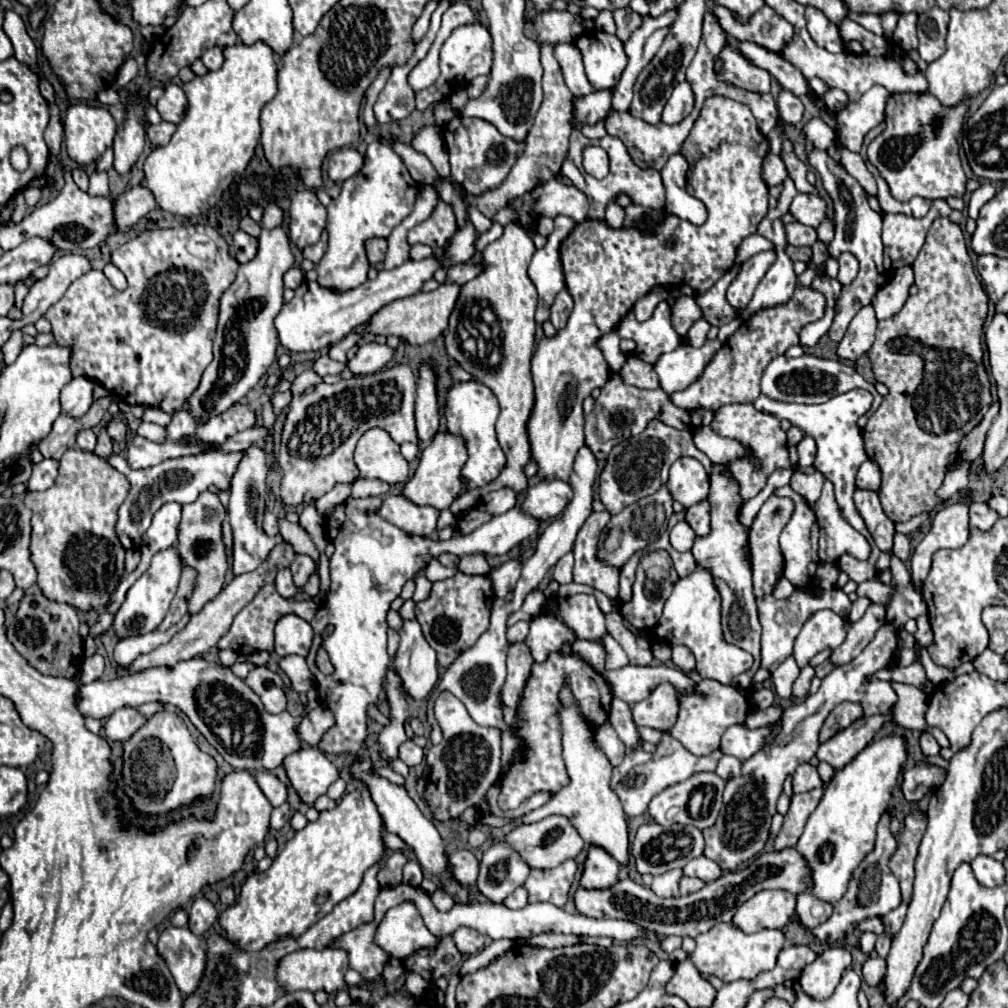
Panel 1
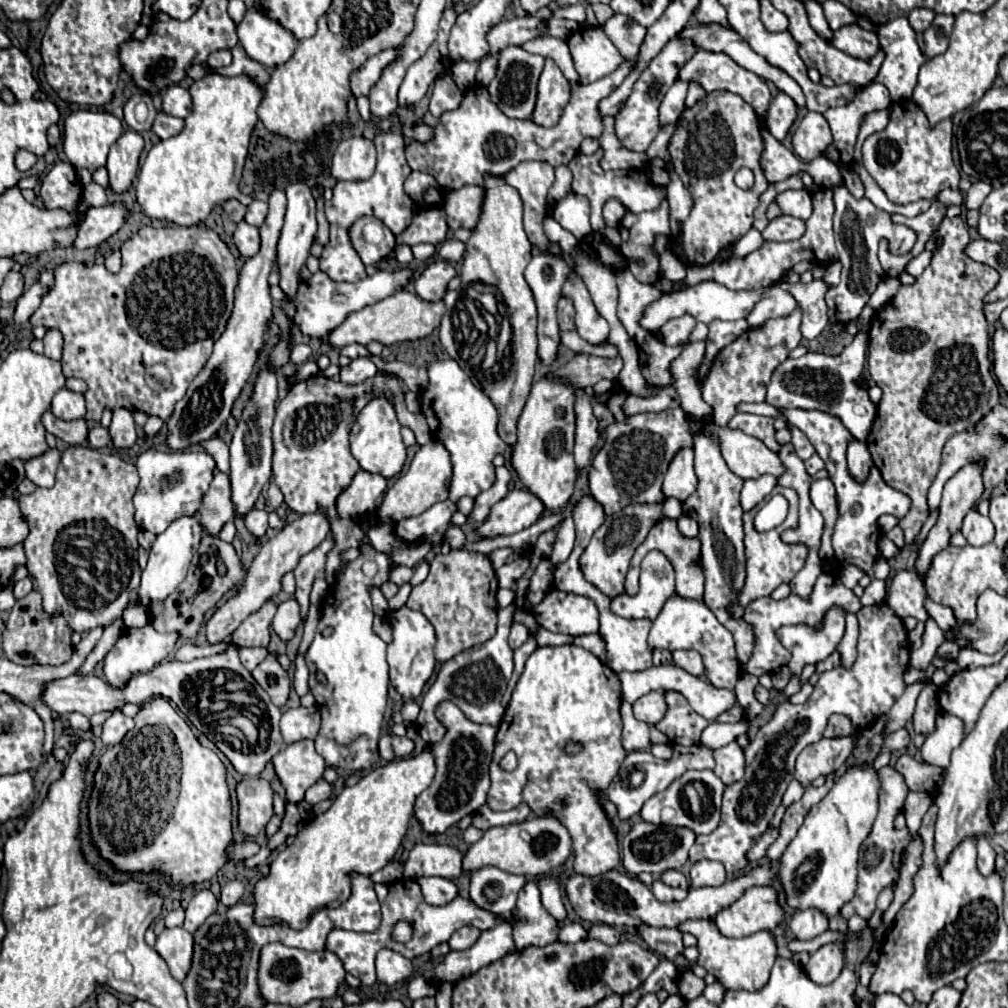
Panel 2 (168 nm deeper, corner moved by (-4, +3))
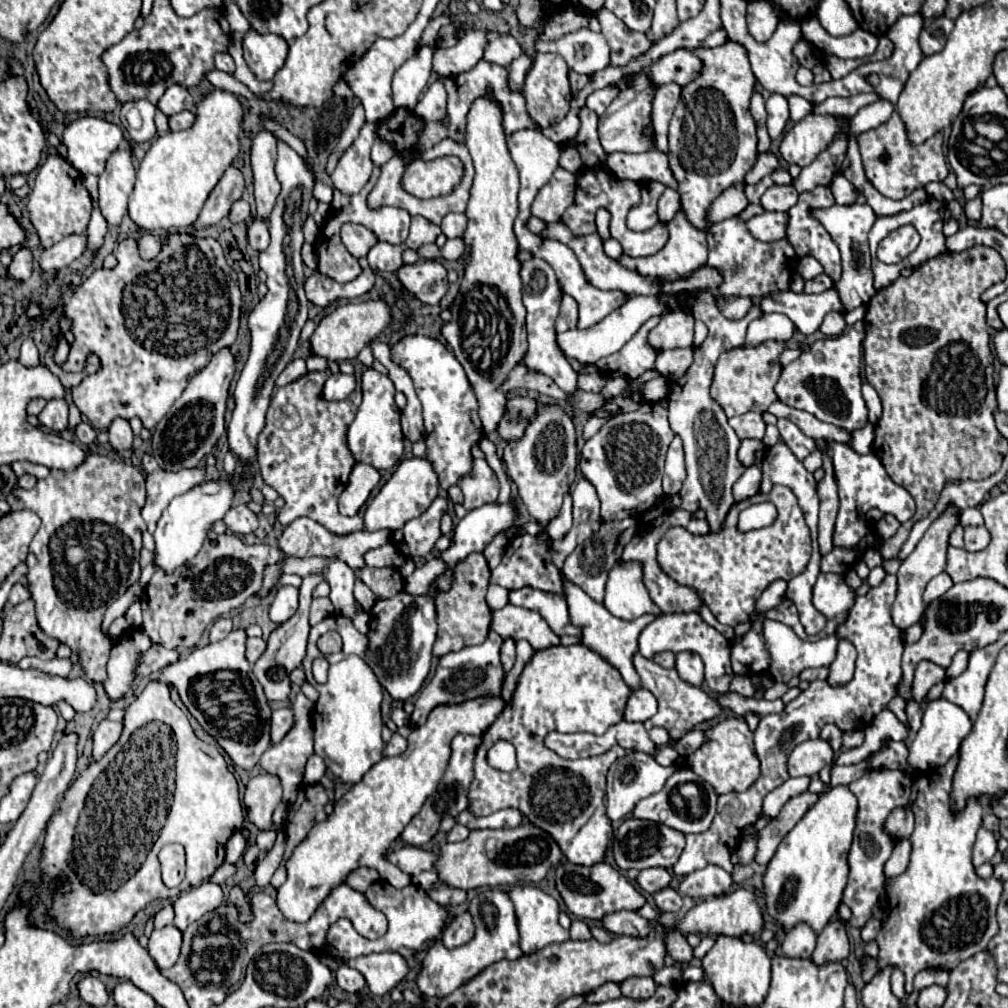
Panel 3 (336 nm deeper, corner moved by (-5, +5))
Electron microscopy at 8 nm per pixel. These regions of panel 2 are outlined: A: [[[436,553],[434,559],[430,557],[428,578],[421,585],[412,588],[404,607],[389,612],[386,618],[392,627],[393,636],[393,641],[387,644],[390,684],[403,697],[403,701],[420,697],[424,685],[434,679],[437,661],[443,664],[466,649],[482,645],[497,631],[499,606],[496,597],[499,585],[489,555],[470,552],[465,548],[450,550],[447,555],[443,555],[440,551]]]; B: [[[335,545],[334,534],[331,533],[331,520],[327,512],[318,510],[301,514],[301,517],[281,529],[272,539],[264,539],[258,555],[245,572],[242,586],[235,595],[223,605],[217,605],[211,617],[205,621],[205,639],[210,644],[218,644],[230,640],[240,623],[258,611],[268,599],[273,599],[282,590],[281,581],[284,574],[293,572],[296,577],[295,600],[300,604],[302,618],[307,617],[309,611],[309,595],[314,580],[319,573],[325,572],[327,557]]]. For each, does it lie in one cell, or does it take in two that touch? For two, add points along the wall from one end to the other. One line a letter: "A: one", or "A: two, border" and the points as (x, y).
A: two, border (404, 606), (419, 610), (430, 623), (435, 637), (434, 657), (437, 660)
B: two, border (330, 531), (312, 550), (299, 559), (293, 571)

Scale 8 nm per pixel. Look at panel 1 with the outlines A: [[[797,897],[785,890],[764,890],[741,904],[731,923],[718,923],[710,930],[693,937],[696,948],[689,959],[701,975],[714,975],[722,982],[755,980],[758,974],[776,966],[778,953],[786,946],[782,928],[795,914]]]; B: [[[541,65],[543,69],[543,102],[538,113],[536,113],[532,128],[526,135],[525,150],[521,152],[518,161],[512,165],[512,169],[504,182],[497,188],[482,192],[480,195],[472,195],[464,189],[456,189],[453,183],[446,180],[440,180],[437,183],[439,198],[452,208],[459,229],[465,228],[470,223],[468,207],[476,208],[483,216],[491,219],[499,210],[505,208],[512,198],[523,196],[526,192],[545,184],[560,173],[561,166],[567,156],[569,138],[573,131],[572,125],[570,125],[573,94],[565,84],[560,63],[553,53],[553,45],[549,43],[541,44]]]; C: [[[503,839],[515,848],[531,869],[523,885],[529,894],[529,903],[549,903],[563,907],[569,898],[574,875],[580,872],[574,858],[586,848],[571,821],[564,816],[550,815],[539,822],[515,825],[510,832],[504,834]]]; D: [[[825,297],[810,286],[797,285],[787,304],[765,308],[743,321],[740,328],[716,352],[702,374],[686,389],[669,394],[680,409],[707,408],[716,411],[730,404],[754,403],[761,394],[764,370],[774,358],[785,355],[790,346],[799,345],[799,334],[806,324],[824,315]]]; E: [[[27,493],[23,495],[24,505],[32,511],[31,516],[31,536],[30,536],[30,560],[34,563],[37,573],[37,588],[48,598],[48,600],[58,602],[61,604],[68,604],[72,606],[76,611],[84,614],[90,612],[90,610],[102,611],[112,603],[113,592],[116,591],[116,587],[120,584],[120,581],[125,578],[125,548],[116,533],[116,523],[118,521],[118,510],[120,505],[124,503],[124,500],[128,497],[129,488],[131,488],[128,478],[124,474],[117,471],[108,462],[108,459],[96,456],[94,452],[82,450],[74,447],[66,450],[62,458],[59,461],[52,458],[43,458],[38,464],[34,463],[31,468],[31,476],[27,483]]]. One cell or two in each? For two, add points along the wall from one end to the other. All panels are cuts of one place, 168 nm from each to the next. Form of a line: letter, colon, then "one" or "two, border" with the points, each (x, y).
A: two, border (730, 923), (745, 933), (753, 933), (765, 928), (780, 929)
B: one
C: two, border (573, 859), (565, 859), (551, 868), (531, 869)
D: one
E: two, border (59, 461), (57, 473), (51, 486), (42, 491), (27, 491)

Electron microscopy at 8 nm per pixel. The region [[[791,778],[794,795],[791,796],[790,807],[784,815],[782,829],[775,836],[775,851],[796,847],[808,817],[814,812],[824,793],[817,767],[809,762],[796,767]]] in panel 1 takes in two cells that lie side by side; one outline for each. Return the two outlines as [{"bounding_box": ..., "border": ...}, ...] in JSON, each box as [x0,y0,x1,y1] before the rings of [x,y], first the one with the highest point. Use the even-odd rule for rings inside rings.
[{"bounding_box":[791,762,822,793],"border":[[[803,762],[796,767],[795,772],[791,774],[791,778],[794,793],[809,792],[814,788],[822,787],[820,777],[817,775],[817,767],[812,766],[809,762]]]},{"bounding_box":[775,786,824,851],"border":[[[823,786],[814,788],[809,792],[794,793],[791,796],[790,807],[784,815],[784,823],[780,833],[775,836],[775,851],[785,850],[786,848],[796,847],[798,839],[804,830],[804,825],[810,814],[818,806],[824,793]]]}]

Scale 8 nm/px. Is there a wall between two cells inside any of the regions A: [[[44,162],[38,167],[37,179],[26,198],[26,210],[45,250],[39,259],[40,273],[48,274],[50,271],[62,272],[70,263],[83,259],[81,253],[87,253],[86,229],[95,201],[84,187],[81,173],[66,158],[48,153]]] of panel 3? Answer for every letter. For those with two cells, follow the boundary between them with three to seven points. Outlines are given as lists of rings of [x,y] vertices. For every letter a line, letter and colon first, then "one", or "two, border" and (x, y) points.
A: two, border (85, 234), (68, 234), (44, 249)

